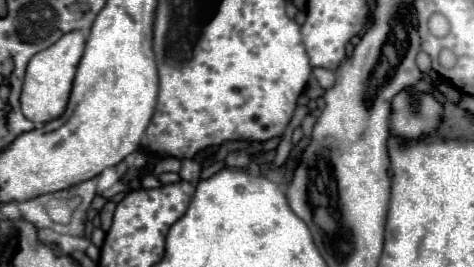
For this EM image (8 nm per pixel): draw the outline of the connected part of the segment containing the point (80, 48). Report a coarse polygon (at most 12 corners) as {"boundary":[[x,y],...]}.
{"boundary":[[84,36],[28,62],[20,106],[36,126],[64,112]]}

